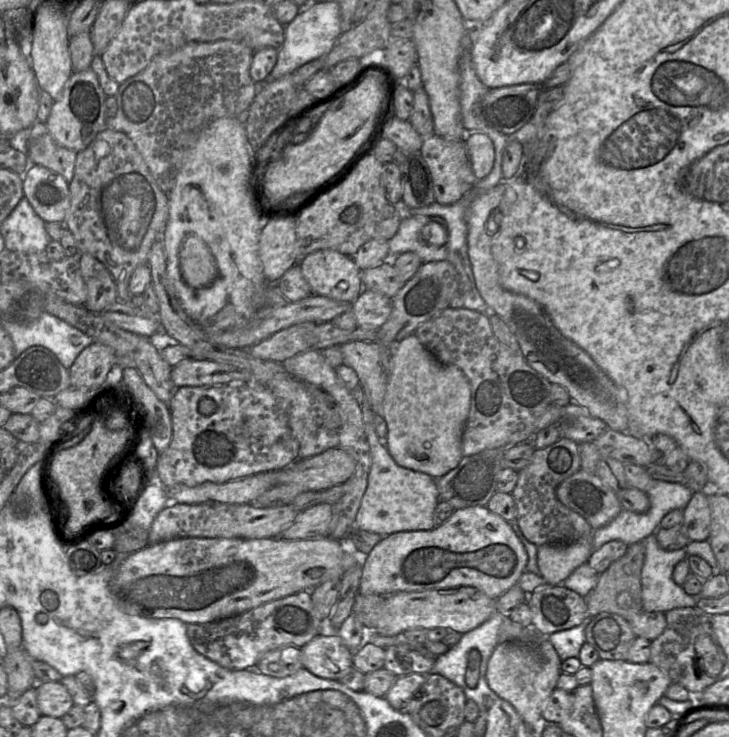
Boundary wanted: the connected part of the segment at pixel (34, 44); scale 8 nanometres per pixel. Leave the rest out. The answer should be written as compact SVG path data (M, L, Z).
M42 4L33 12L34 20L31 27L31 57L33 73L39 88L47 92L53 100L61 93L64 84L69 79L72 63L69 52L68 13L53 4Z

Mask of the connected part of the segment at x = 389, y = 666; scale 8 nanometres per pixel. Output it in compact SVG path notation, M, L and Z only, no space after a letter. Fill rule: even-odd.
M409 644L385 648L384 668L397 677L412 673L428 675L432 672L435 661L436 658L416 652Z

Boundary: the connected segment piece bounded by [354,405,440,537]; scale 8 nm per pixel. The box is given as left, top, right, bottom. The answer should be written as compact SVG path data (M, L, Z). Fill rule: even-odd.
M362 405L362 412L372 465L368 486L354 521L354 529L377 533L383 537L403 531L434 529L434 511L440 502L437 480L425 473L400 467L390 456L385 439L380 439L375 432L375 412L370 405Z

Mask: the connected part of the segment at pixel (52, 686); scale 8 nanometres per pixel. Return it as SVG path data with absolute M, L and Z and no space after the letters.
M38 682L35 686L41 716L62 718L73 706L66 687L60 682Z

